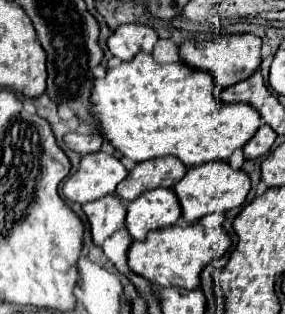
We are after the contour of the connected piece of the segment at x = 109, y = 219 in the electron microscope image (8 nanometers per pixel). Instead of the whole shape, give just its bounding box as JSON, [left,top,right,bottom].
[82,195,126,245]

